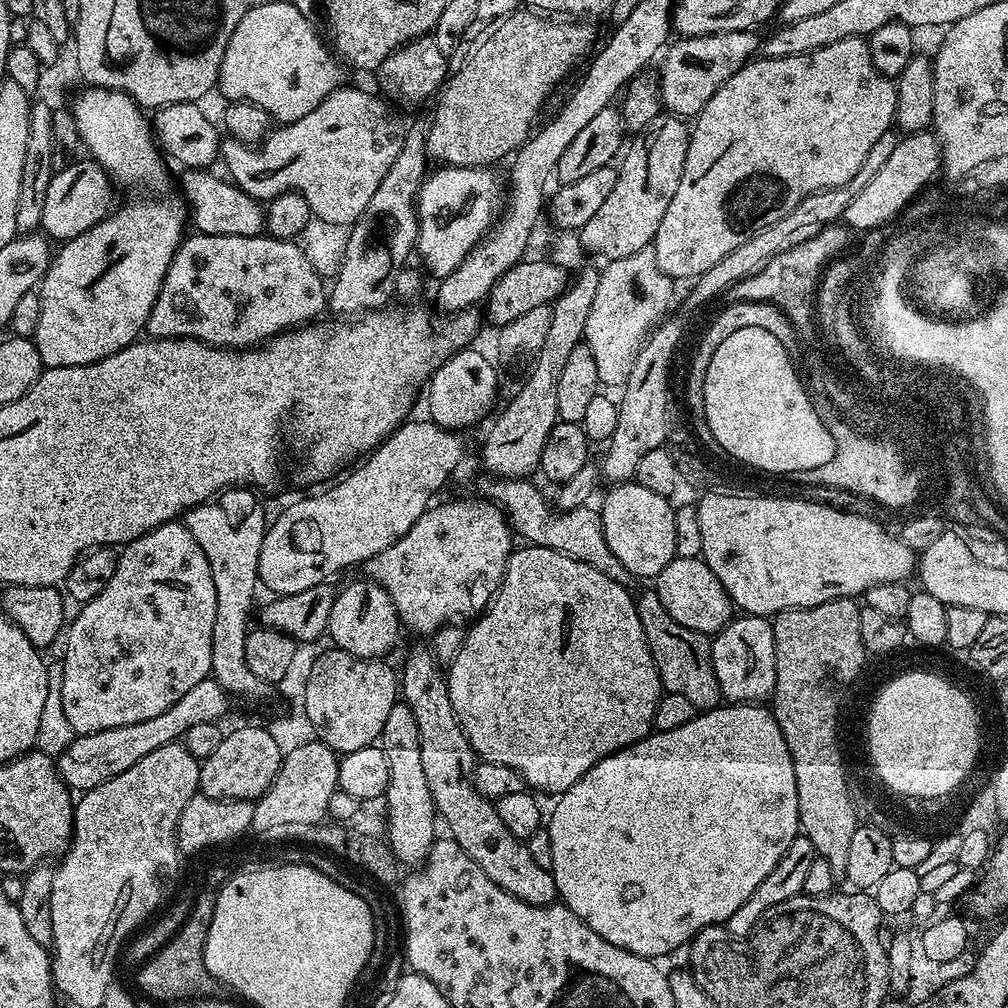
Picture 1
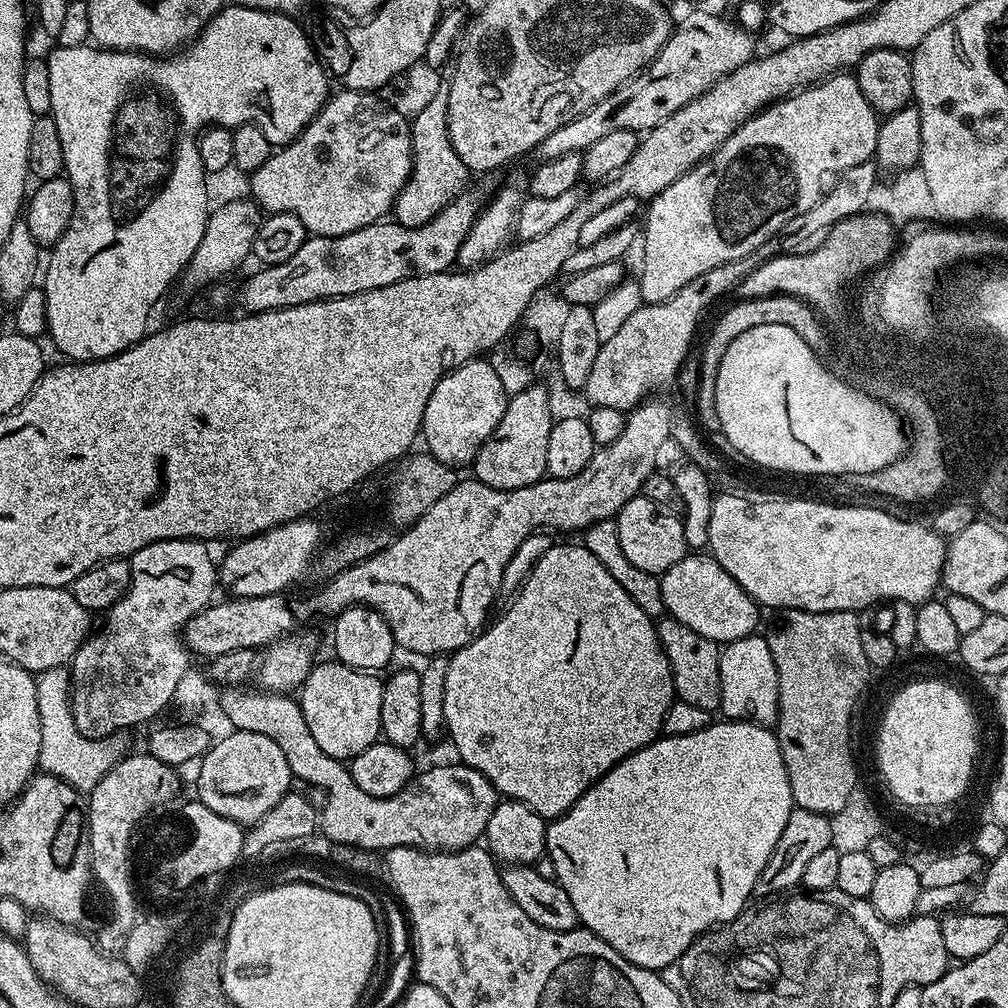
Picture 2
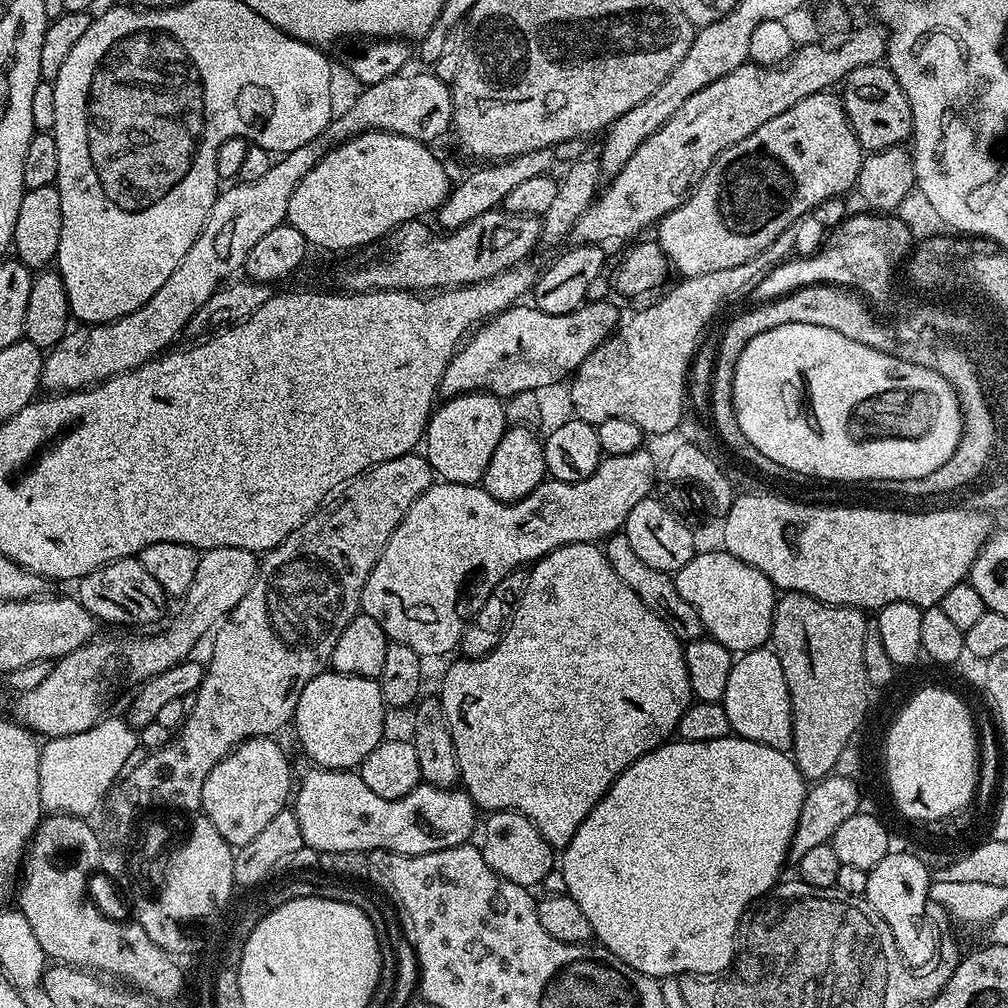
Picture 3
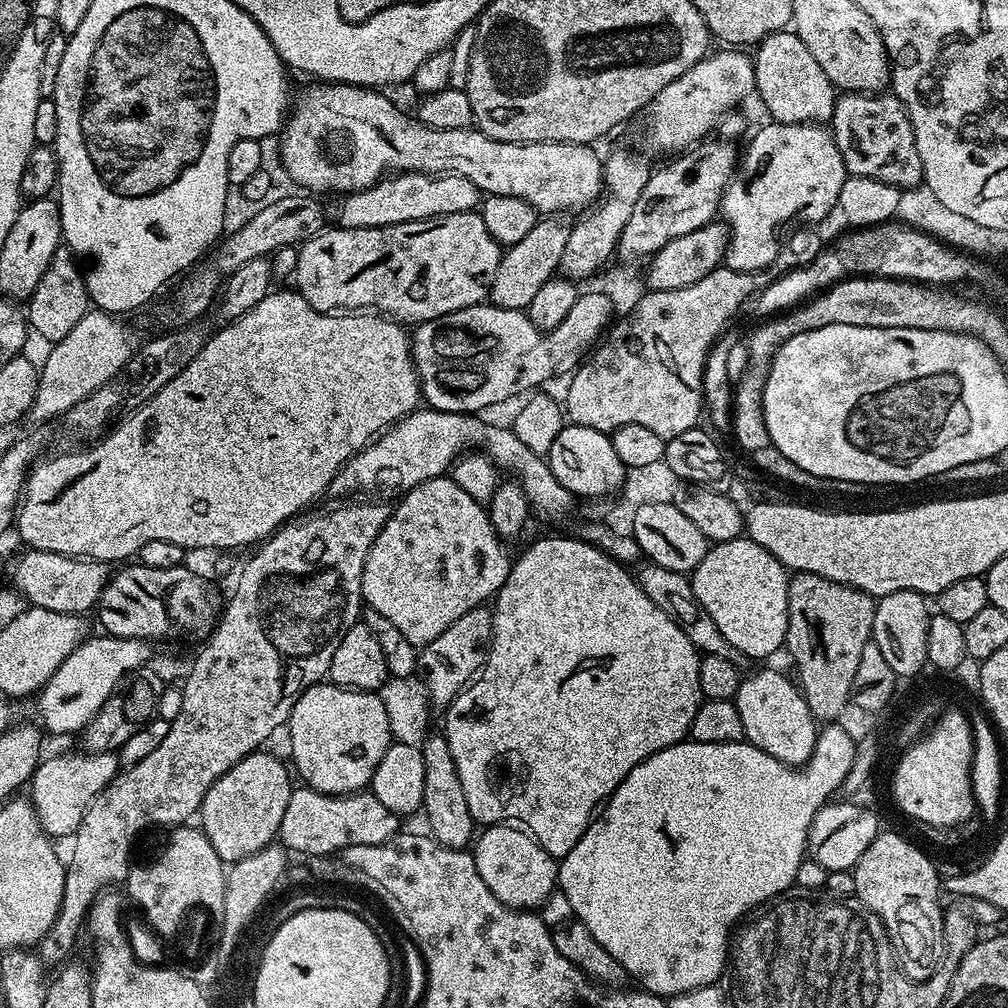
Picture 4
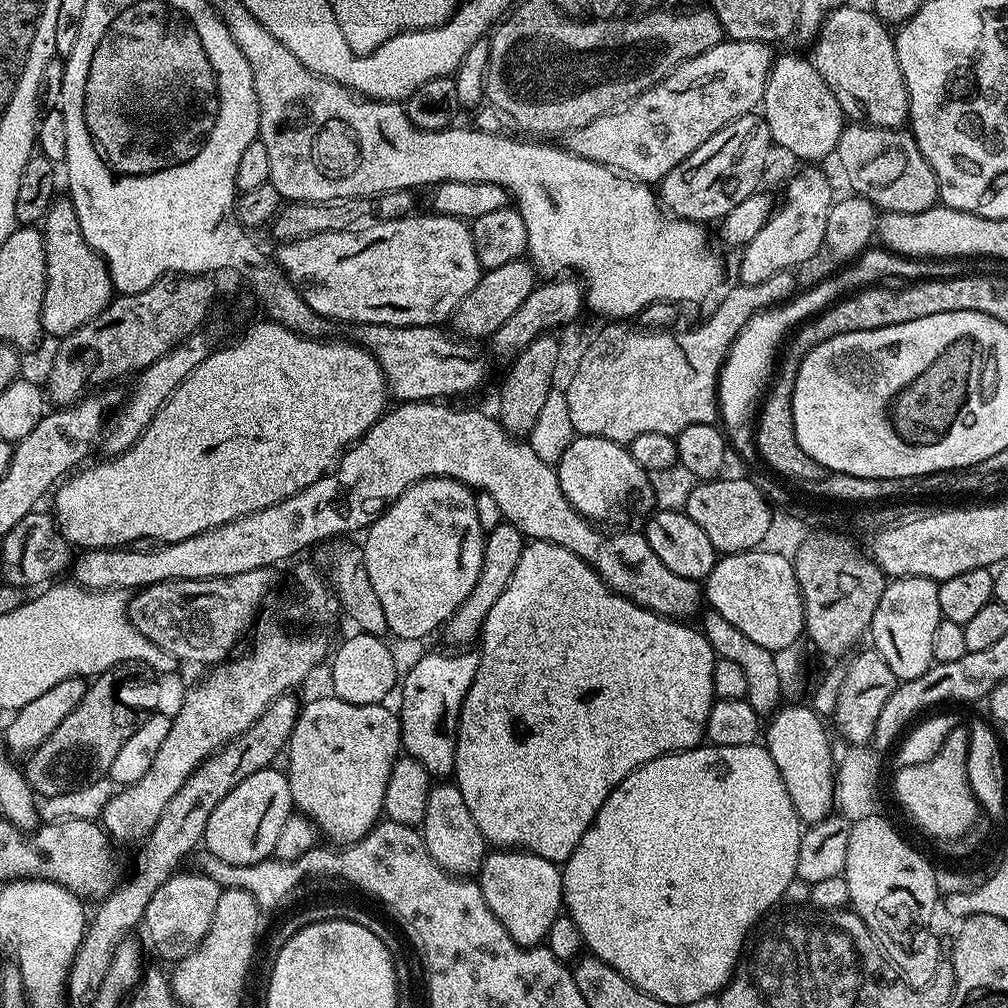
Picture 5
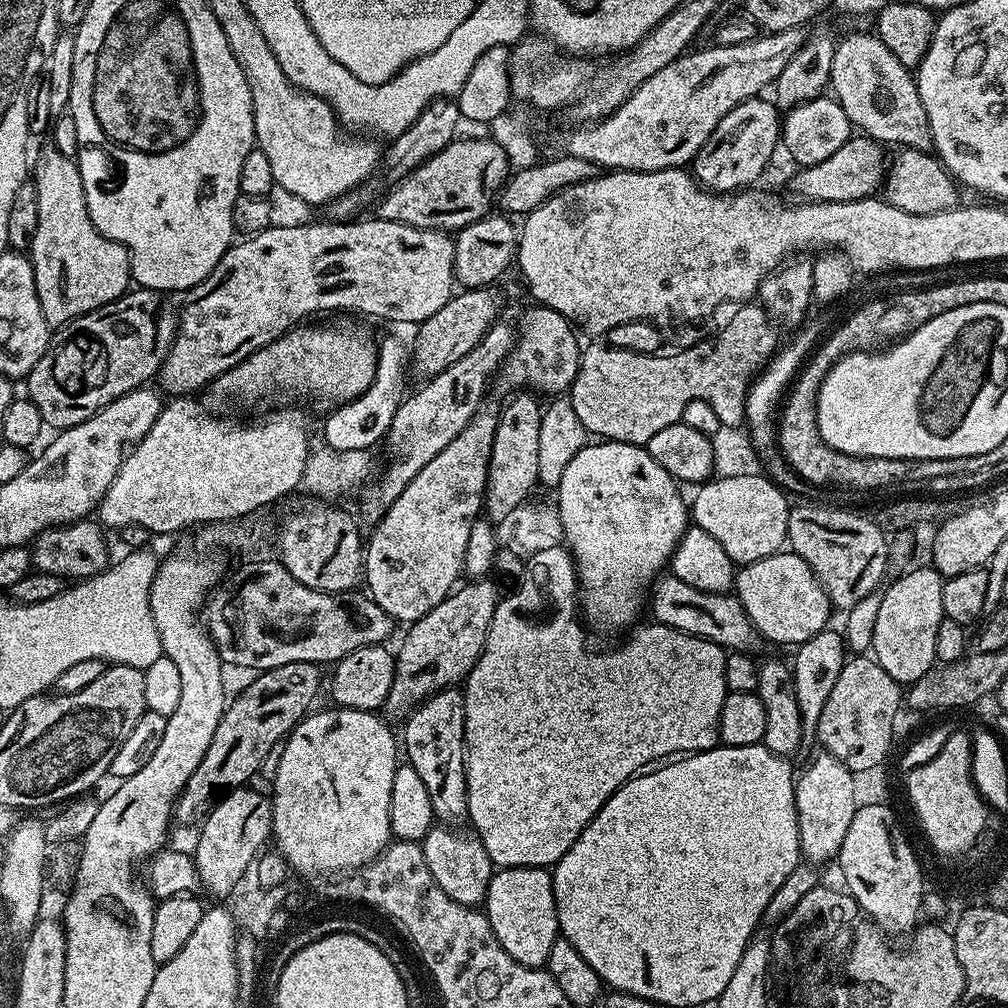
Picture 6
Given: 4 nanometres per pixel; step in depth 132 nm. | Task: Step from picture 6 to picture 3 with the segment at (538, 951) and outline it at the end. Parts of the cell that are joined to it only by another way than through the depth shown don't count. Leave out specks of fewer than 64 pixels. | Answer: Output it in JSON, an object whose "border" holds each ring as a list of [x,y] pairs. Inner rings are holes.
{"border":[[[494,812],[482,824],[484,841],[479,841],[478,847],[486,866],[494,870],[502,878],[514,882],[518,886],[532,890],[543,885],[546,874],[554,871],[554,850],[544,841],[542,834],[521,812]]]}

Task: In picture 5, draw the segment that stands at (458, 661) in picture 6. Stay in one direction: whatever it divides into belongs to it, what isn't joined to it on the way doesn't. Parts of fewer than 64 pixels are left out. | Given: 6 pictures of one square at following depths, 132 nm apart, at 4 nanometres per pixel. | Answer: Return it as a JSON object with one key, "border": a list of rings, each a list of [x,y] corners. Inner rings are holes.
{"border":[[[507,522],[494,526],[494,530],[486,533],[484,561],[478,582],[474,586],[474,590],[470,590],[466,602],[462,602],[462,606],[458,606],[456,613],[448,619],[442,629],[442,635],[452,643],[449,645],[468,646],[471,645],[468,643],[472,639],[473,643],[481,635],[486,618],[490,614],[490,606],[494,606],[494,602],[498,602],[498,598],[502,598],[502,590],[506,590],[510,578],[514,578],[514,570],[518,567],[518,558],[522,558],[525,543],[524,533],[517,530],[515,525]]]}

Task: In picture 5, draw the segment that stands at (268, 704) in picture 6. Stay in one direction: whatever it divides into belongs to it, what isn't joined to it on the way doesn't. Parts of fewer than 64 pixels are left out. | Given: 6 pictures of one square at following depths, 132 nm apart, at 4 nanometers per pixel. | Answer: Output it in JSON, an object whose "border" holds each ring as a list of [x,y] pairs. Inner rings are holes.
{"border":[[[295,695],[280,696],[267,708],[250,726],[250,730],[236,736],[228,744],[225,744],[219,752],[216,752],[209,760],[204,760],[190,774],[190,778],[166,802],[166,810],[158,818],[152,832],[146,838],[146,845],[136,856],[136,873],[128,881],[117,883],[109,896],[104,897],[95,905],[96,913],[91,913],[87,921],[84,937],[78,946],[78,954],[74,954],[72,968],[68,971],[69,1001],[77,1000],[84,1006],[91,1005],[96,997],[96,991],[102,986],[106,978],[106,970],[110,970],[110,962],[114,958],[116,945],[120,944],[129,935],[128,932],[135,924],[139,925],[144,919],[144,911],[154,898],[154,890],[162,886],[181,867],[180,864],[203,841],[206,834],[206,822],[210,822],[210,814],[214,814],[214,806],[242,782],[242,778],[250,778],[250,774],[258,774],[258,770],[272,765],[274,758],[281,755],[287,749],[288,741],[292,738],[292,731],[296,725],[296,719],[300,717],[301,701],[295,700]]]}

